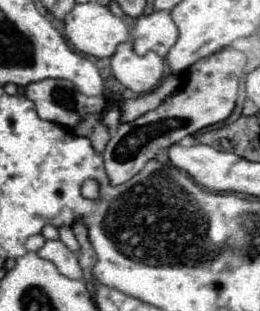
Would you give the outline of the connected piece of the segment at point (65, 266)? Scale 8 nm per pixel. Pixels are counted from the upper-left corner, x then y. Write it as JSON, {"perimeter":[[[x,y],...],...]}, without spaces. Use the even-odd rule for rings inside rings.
{"perimeter":[[[47,240],[45,246],[37,254],[43,260],[53,262],[63,276],[67,276],[67,278],[83,278],[81,266],[77,262],[77,254],[71,252],[63,242],[59,242],[59,240]]]}

